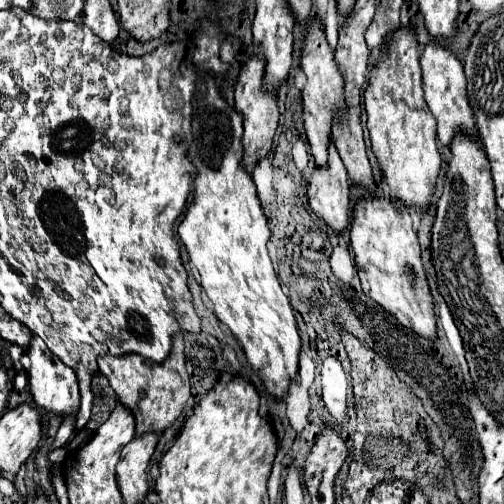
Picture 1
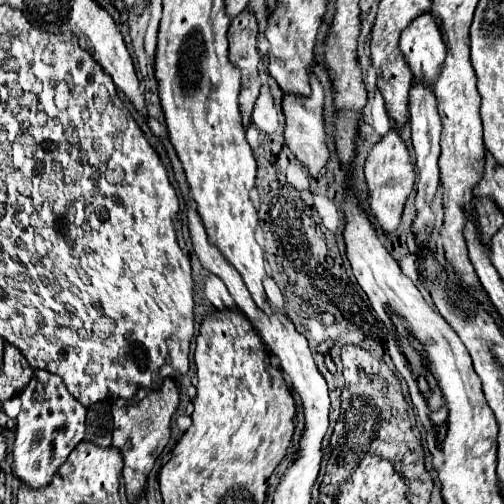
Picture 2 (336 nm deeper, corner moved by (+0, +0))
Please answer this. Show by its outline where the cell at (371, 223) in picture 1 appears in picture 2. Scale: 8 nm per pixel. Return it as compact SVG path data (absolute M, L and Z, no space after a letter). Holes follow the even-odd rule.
M394 129L372 147L364 165L364 175L368 185L368 207L376 217L376 221L380 223L384 235L390 235L398 229L404 203L414 187L414 167L412 167L408 149Z

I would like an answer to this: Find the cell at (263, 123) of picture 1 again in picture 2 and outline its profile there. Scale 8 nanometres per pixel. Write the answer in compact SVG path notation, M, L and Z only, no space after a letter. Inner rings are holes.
M242 11L228 29L228 41L230 41L230 61L234 67L242 73L242 91L240 91L240 113L242 113L242 125L248 129L252 123L252 109L260 95L260 55L256 51L256 35L258 35L258 23L256 17L250 11Z

